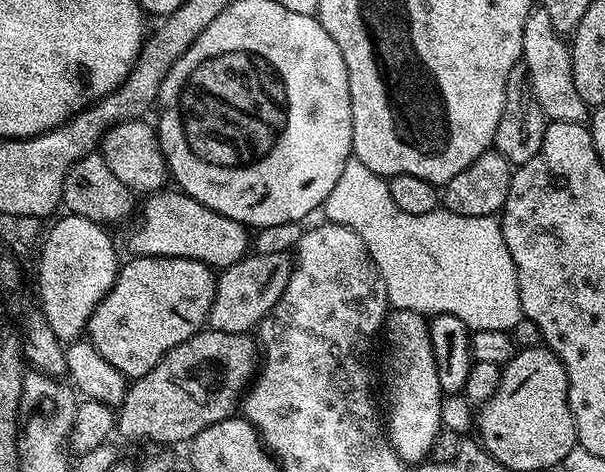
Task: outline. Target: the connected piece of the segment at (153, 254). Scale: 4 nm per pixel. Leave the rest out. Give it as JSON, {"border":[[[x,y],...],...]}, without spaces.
{"border":[[[179,189],[158,190],[143,201],[140,219],[128,230],[129,255],[137,258],[189,258],[213,268],[223,268],[241,262],[249,253],[249,227],[198,204],[198,200]]]}

